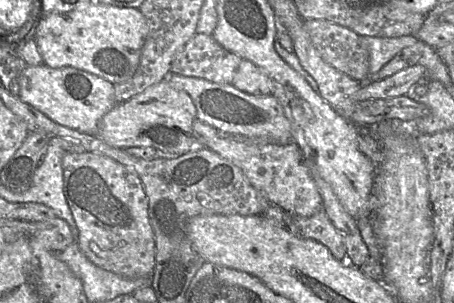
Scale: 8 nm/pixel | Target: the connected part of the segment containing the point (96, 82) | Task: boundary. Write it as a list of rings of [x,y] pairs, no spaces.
[[[26,65],[19,76],[19,98],[65,127],[98,135],[102,118],[116,104],[114,84],[95,74],[71,66],[51,68]]]

